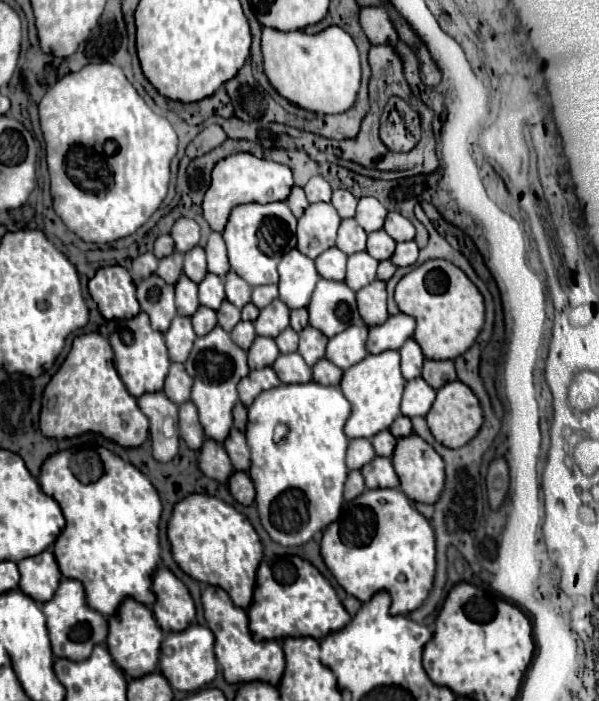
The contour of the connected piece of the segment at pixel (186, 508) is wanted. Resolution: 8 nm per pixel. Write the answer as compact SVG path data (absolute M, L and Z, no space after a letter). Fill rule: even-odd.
M193 493L173 507L167 537L173 559L189 577L225 589L237 607L249 607L263 547L247 517L215 497Z

